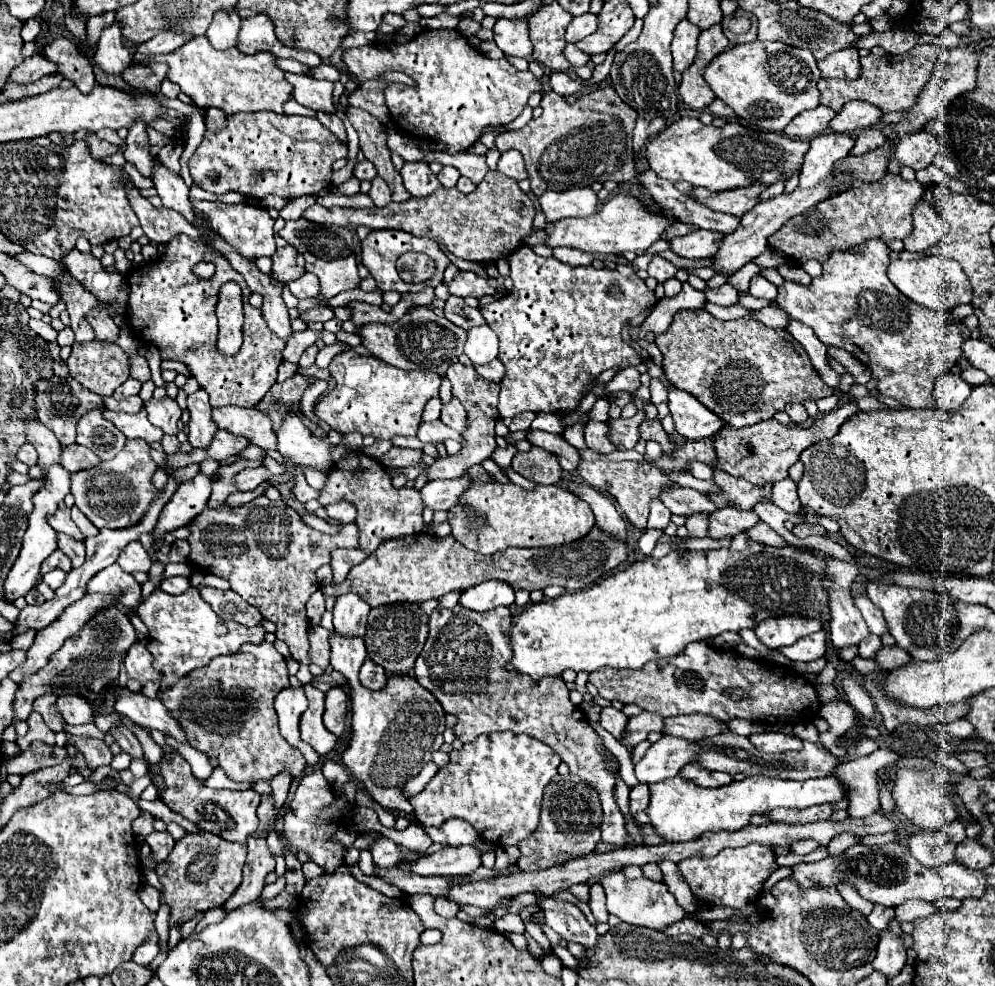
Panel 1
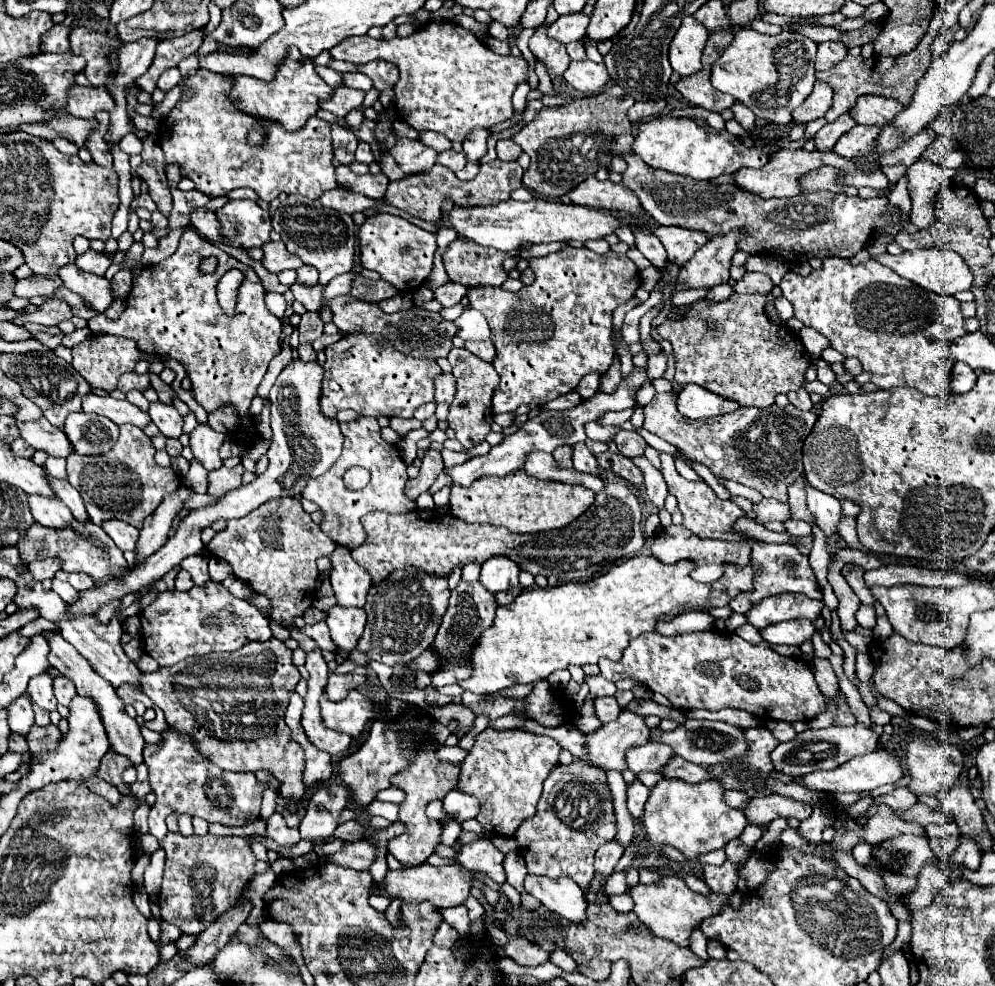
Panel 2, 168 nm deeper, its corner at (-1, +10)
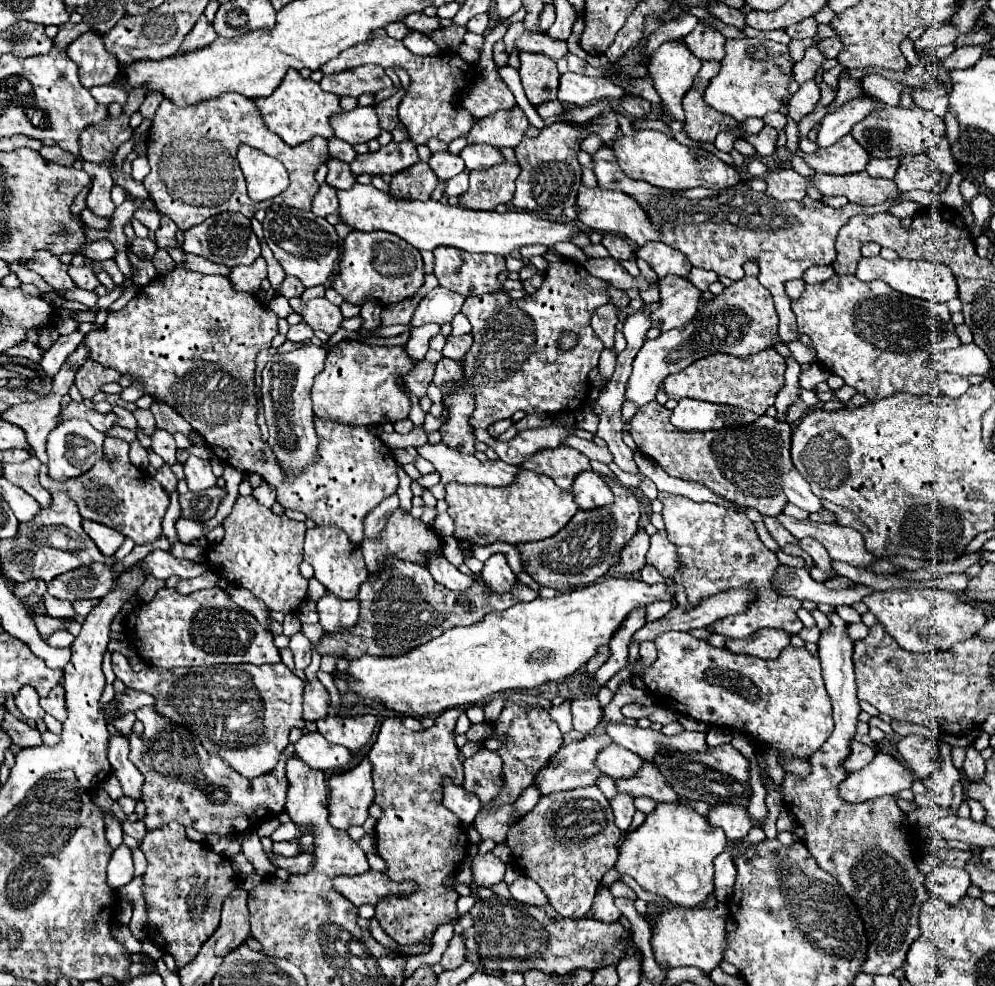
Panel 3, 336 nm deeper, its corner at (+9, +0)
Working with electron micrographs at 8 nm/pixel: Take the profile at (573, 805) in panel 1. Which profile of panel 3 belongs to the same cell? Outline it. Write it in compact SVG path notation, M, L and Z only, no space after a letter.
M590 785L540 795L536 807L512 825L506 845L514 855L516 869L542 887L550 905L562 917L582 919L592 905L596 883L618 859L618 839L620 829L614 823L608 799L596 785Z

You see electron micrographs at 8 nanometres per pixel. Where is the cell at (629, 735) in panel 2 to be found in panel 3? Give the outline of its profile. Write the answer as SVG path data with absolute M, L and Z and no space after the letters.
M604 733L596 737L586 737L584 741L572 743L568 747L562 747L554 755L554 759L536 775L540 793L550 795L554 791L596 785L602 771L598 771L594 761L598 751L608 747L610 743L612 739Z

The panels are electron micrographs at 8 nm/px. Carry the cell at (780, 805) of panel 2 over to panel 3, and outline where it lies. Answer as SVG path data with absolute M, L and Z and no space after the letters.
M728 803L712 807L708 813L708 821L714 827L722 827L730 841L742 839L744 835L748 835L748 831L754 825L752 819L748 817L745 807L736 807L736 805L728 805Z

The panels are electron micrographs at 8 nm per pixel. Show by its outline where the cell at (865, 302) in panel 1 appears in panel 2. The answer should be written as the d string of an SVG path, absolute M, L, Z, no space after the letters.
M840 257L824 259L824 267L818 271L814 269L808 277L788 271L780 283L780 289L794 305L794 317L806 327L820 331L844 357L856 357L862 363L862 369L872 375L872 383L880 389L912 387L924 395L938 397L950 393L950 369L954 365L954 357L950 357L950 345L956 337L968 333L956 297L926 291L908 279L902 279L874 259L862 265L850 265L848 259Z

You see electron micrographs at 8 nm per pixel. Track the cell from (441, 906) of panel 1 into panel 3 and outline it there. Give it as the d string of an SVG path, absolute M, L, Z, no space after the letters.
M454 933L450 943L448 943L448 947L446 947L446 951L444 951L444 955L442 955L440 963L442 963L444 969L456 969L456 967L460 967L464 963L464 957L466 957L464 939L462 939L462 935Z

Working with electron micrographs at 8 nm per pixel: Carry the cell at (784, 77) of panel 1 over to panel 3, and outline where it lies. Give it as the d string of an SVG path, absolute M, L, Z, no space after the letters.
M728 39L726 57L718 75L706 87L704 99L720 113L732 115L738 123L750 117L764 117L770 111L780 111L786 107L788 85L794 79L794 61L790 59L788 45L760 39Z

